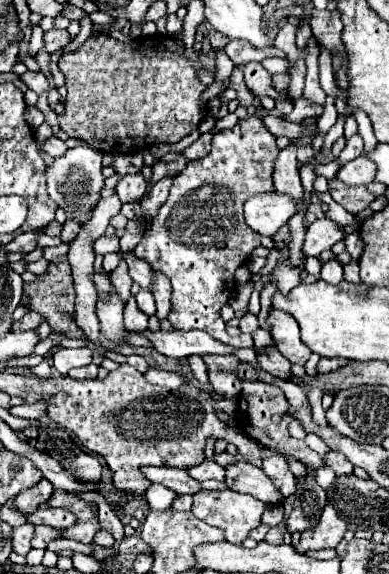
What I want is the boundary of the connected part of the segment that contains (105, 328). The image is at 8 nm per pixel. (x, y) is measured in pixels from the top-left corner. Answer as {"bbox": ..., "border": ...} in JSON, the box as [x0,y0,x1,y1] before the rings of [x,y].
{"bbox":[96,290,126,342],"border":[[[112,290],[112,298],[108,300],[98,300],[96,302],[96,314],[100,318],[100,332],[112,340],[112,342],[122,342],[126,338],[126,330],[124,330],[124,318],[122,318],[122,310],[124,304],[118,298],[116,290]]]}

